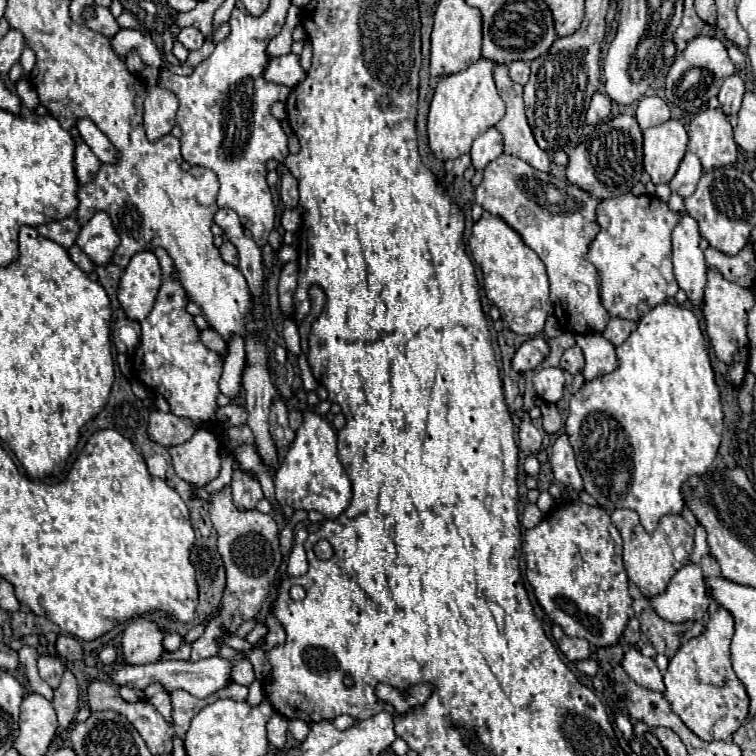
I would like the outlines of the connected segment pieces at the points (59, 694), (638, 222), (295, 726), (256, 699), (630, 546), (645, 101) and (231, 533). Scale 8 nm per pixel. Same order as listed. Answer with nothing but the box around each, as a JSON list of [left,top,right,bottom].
[[52,670,78,732],[586,194,680,320],[288,720,310,743],[248,680,266,706],[612,510,694,598],[636,96,670,130],[192,488,282,662]]

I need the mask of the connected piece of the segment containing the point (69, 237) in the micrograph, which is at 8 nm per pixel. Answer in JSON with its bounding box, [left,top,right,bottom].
[36,216,80,248]

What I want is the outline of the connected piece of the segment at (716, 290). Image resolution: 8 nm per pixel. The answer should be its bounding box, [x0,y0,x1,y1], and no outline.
[702,268,754,364]

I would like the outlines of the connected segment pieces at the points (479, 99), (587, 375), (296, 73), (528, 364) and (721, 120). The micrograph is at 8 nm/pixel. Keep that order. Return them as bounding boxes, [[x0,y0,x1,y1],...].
[[428,58,504,160],[574,334,618,382],[264,54,304,88],[512,338,548,374],[688,108,738,170]]

